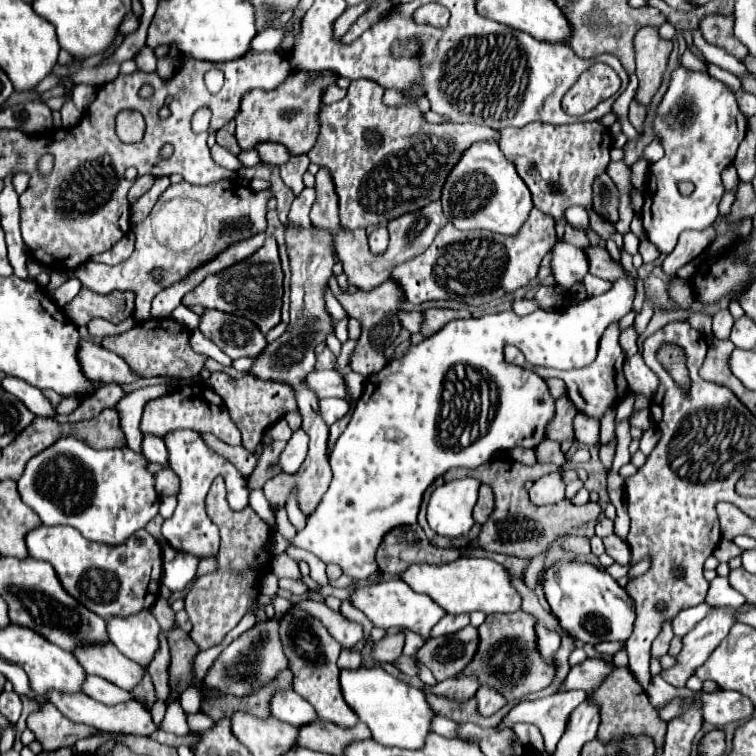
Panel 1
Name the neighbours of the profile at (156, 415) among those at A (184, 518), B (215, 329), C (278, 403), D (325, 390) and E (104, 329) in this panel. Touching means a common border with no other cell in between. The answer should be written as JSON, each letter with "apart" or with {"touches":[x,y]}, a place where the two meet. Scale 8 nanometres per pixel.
{"A":{"touches":[180,429]},"B":"apart","C":{"touches":[227,410]},"D":"apart","E":"apart"}

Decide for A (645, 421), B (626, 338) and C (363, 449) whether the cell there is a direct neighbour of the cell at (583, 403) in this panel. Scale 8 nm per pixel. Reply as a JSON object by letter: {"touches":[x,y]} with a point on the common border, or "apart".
{"A":"apart","B":{"touches":[620,345]},"C":{"touches":[582,367]}}

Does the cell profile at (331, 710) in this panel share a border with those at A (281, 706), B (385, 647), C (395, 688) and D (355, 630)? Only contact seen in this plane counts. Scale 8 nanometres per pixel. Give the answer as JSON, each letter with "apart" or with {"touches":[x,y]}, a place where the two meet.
{"A":{"touches":[308,702]},"B":"apart","C":{"touches":[344,697]},"D":{"touches":[320,622]}}

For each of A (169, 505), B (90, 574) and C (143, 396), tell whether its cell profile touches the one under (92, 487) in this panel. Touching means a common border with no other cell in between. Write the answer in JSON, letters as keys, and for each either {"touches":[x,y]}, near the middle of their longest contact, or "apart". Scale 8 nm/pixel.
{"A":{"touches":[159,504]},"B":{"touches":[92,540]},"C":{"touches":[133,450]}}

